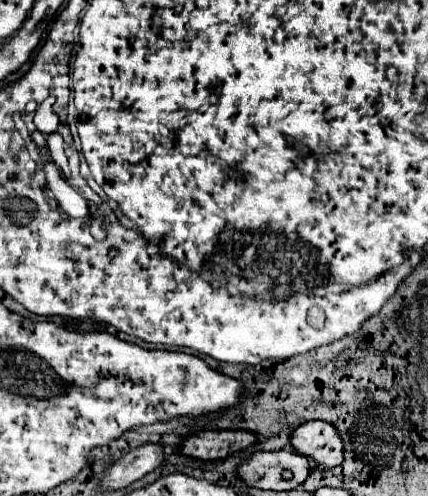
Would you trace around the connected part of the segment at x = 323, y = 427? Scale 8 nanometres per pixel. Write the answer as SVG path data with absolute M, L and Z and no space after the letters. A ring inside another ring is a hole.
M307 421L295 427L289 435L289 447L313 459L313 469L325 471L343 463L343 443L335 427L325 421Z

